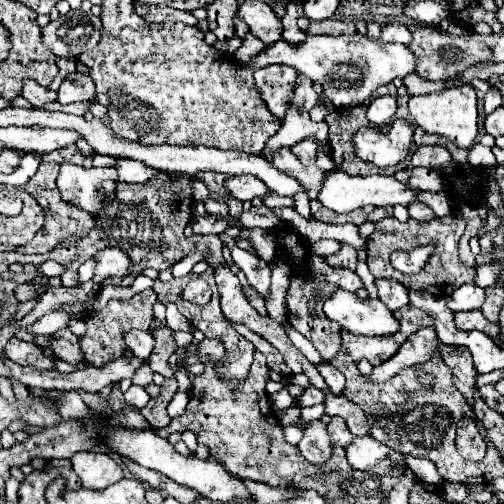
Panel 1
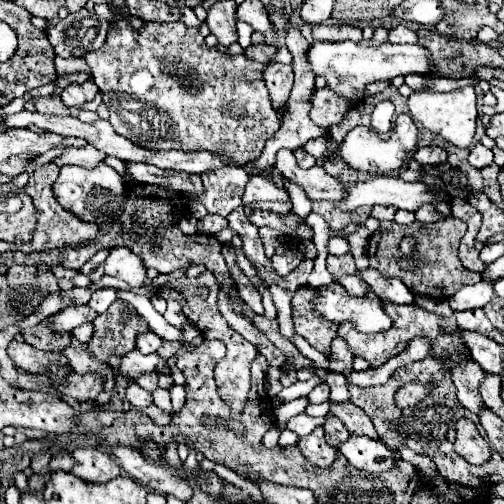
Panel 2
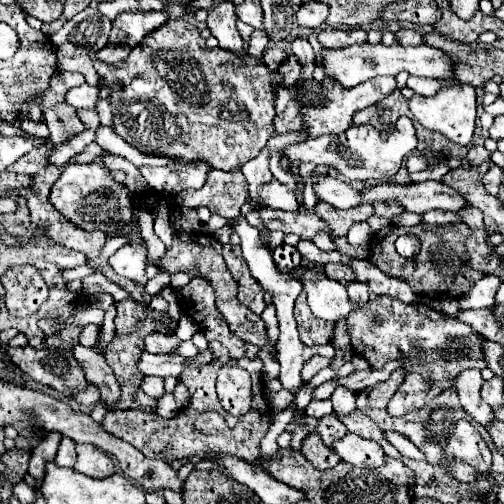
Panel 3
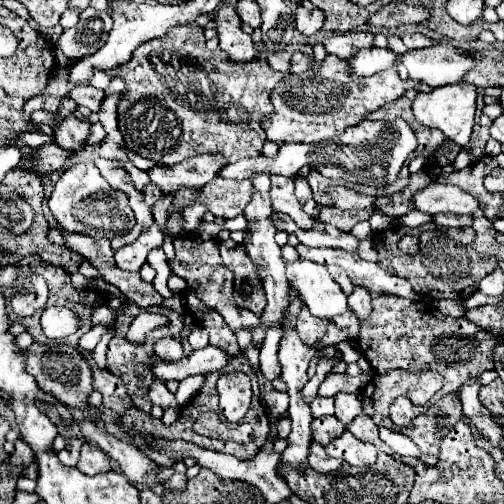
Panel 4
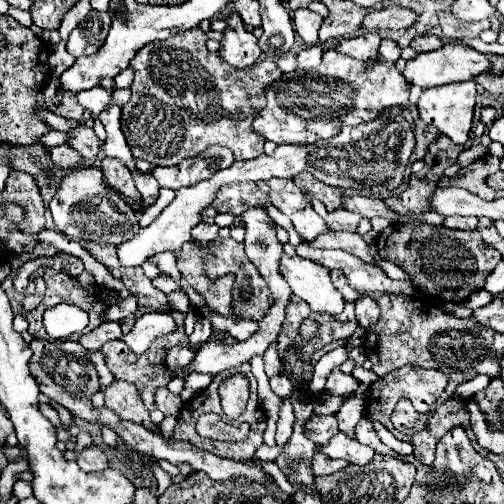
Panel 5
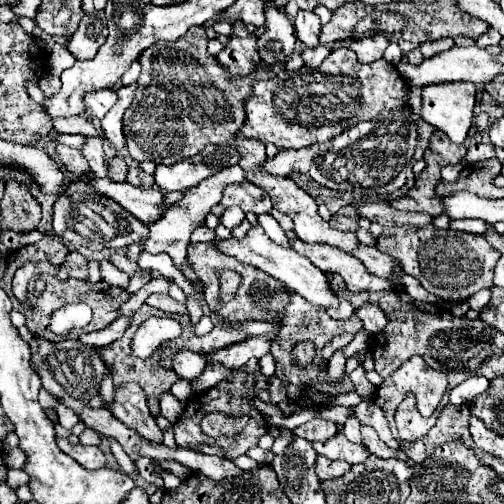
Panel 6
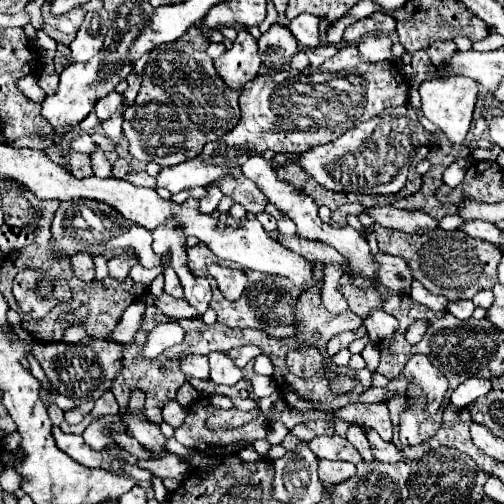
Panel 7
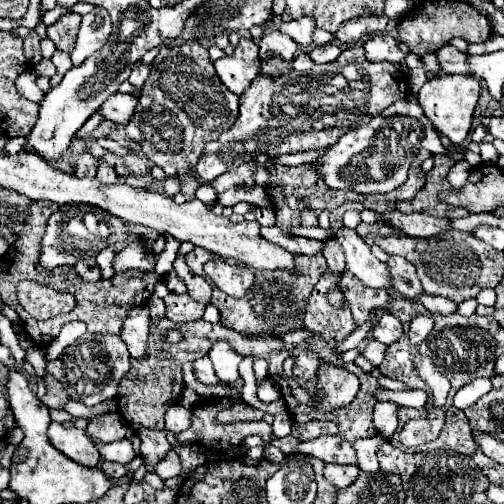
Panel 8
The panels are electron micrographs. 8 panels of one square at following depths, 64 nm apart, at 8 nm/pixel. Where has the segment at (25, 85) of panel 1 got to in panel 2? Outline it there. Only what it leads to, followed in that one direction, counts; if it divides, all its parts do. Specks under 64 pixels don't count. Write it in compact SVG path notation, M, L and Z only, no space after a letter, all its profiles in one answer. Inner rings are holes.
M50 94L50 96L34 96L32 102L34 102L34 106L36 106L38 112L46 112L46 114L68 114L68 108L54 94Z

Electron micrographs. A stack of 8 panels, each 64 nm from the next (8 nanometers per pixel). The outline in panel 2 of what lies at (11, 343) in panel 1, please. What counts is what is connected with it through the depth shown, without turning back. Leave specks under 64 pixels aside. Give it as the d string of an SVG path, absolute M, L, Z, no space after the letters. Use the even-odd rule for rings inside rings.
M10 342L8 356L18 368L34 374L46 374L52 382L62 382L62 378L72 372L60 352L42 352L26 342Z

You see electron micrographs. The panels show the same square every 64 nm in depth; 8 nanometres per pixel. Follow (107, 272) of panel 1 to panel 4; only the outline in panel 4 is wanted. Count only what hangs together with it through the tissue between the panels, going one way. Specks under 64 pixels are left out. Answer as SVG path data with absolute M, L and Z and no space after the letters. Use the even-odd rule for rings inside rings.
M152 224L152 228L146 234L140 234L132 244L126 244L120 250L116 250L114 262L120 270L140 272L148 252L158 246L162 246L162 230L156 224Z

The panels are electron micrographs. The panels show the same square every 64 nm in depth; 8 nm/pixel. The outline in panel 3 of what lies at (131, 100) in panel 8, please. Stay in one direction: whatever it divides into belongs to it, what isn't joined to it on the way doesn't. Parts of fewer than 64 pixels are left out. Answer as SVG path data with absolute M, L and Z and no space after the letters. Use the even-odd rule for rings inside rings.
M88 84L70 88L66 94L66 104L70 104L76 110L78 108L94 108L96 100L98 100L98 92L100 92L100 88L88 86Z

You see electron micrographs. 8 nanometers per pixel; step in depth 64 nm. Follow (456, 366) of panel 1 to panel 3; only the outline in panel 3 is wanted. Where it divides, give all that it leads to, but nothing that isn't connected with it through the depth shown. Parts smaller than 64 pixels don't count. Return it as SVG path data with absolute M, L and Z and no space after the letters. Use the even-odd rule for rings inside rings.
M470 368L460 372L460 376L456 376L454 386L458 390L458 398L464 412L470 414L482 426L486 426L494 418L494 414L492 414L492 408L488 408L488 404L480 396L482 382L484 382L482 374L476 372L476 368Z

